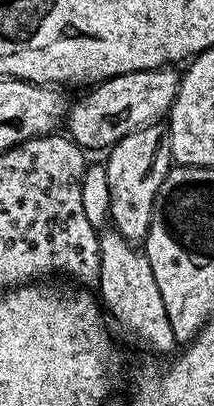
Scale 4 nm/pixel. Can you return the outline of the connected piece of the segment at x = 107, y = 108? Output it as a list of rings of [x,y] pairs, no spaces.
[[[166,67],[131,71],[94,84],[90,88],[93,90],[82,101],[74,100],[68,106],[68,136],[86,151],[92,151],[92,149],[108,151],[115,143],[119,143],[119,139],[140,129],[148,129],[150,125],[158,124],[173,106],[180,82],[178,70]]]

